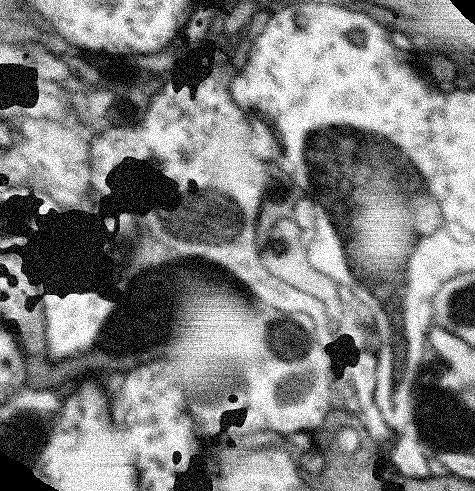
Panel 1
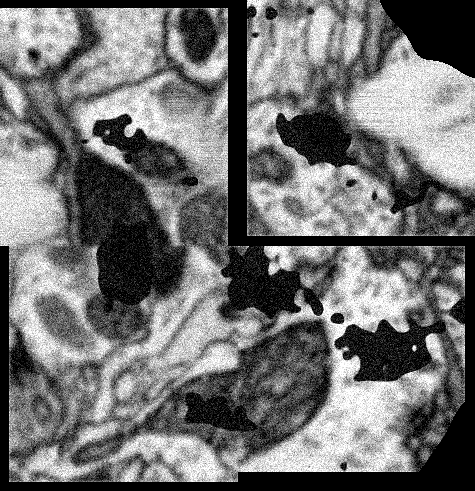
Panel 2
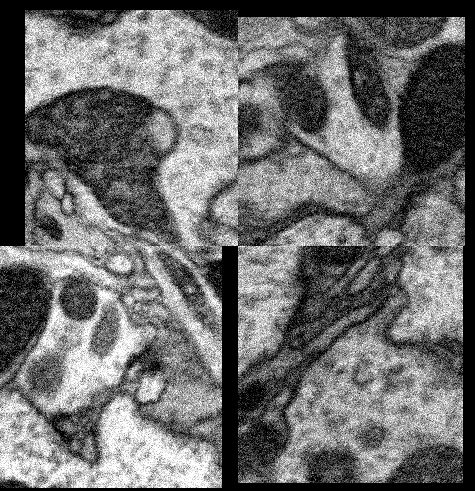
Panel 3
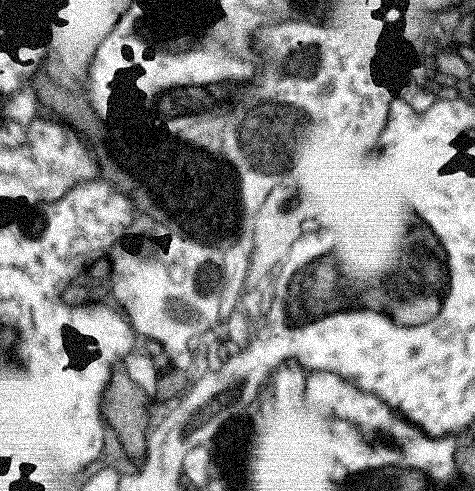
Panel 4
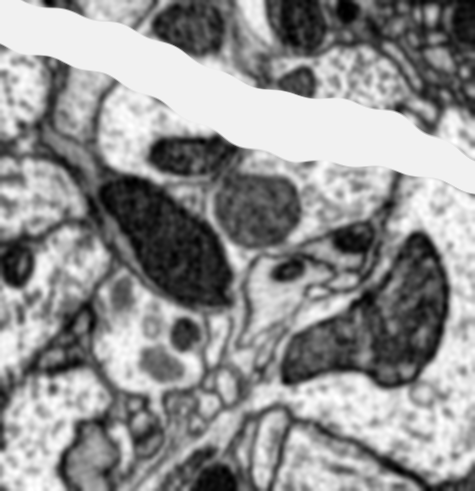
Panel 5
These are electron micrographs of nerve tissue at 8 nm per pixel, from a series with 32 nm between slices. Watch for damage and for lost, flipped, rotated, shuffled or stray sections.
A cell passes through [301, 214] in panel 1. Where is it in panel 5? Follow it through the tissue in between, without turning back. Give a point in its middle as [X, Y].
[344, 281]

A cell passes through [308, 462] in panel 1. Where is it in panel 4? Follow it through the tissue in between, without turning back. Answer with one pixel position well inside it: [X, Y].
[141, 369]

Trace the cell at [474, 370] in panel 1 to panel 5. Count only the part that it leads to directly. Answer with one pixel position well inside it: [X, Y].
[273, 425]

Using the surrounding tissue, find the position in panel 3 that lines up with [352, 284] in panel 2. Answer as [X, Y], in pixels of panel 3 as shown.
[432, 313]

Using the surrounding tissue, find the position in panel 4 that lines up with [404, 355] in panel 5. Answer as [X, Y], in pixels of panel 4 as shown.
[419, 292]

